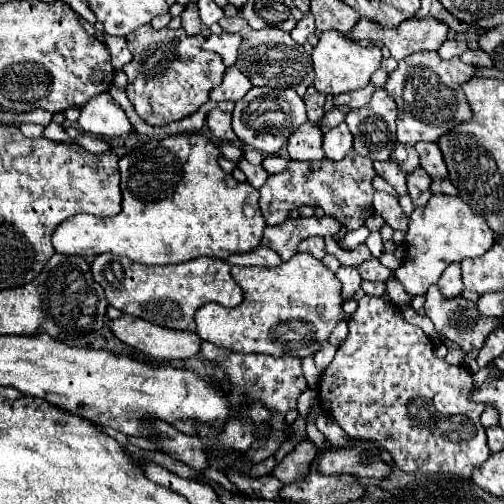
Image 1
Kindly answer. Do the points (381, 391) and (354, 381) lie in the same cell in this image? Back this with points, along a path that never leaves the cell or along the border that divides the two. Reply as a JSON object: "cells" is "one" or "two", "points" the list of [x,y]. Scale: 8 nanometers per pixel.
{"cells":"one","points":[[373,380]]}

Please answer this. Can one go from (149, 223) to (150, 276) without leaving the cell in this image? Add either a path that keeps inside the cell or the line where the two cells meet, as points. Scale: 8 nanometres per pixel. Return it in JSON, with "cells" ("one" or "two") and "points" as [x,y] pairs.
{"cells":"two","points":[[96,258],[98,255],[102,255],[102,253],[111,253],[127,257],[136,263],[144,265],[164,266],[185,263],[198,257],[205,257]]}

